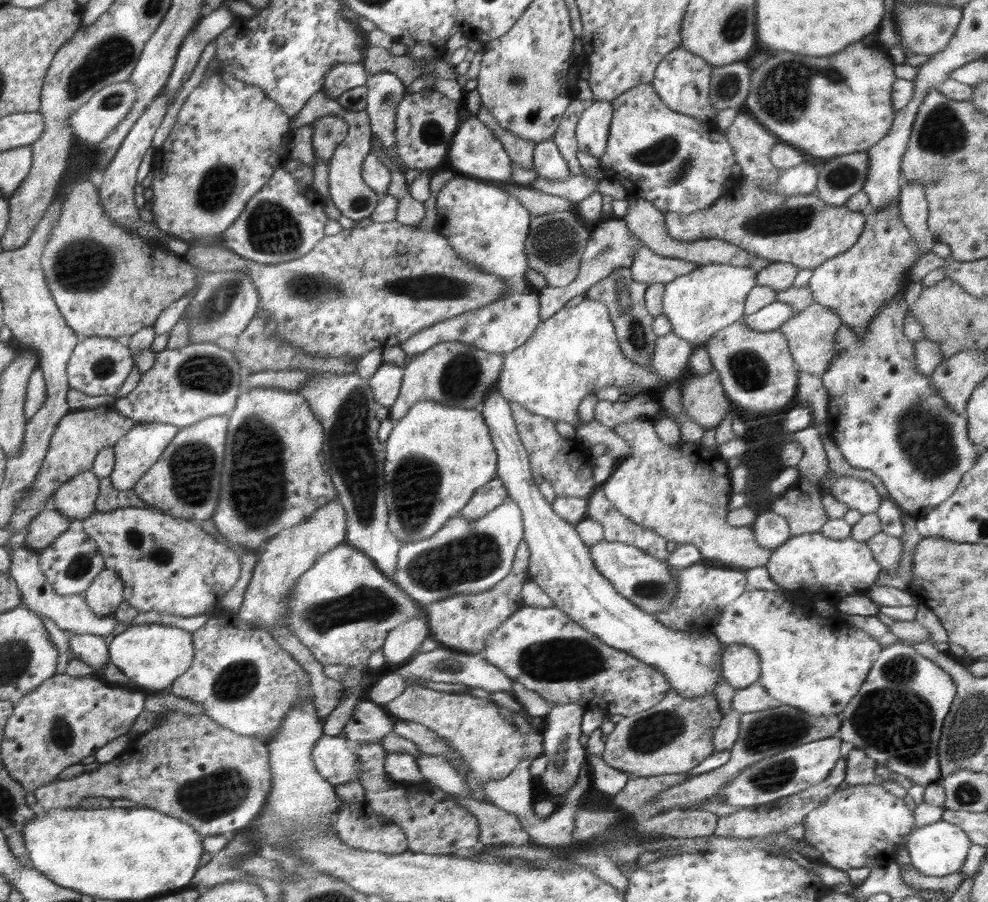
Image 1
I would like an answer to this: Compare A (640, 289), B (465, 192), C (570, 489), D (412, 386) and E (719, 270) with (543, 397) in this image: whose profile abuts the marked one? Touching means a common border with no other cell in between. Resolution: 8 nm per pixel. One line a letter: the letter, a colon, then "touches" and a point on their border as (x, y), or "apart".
A: touches (616, 336)
B: touches (526, 340)
C: touches (533, 412)
D: touches (500, 371)
E: touches (683, 338)

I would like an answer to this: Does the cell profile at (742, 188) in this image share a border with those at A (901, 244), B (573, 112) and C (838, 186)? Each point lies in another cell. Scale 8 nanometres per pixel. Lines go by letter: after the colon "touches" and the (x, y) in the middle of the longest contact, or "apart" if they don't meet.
A: touches (846, 249)
B: apart
C: touches (824, 201)

